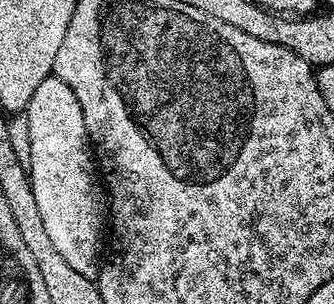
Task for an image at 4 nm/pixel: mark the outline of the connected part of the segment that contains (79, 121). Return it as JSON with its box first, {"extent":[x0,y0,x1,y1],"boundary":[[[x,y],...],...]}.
{"extent":[23,77,107,280],"boundary":[[[50,77],[39,84],[35,93],[31,93],[31,101],[23,118],[29,122],[27,170],[35,193],[35,202],[39,204],[39,213],[43,217],[43,225],[47,228],[57,252],[66,259],[67,265],[83,273],[83,277],[96,280],[99,260],[103,255],[103,236],[107,231],[107,195],[103,190],[102,180],[95,174],[95,156],[91,150],[87,125],[83,125],[83,109],[79,109],[75,93],[71,93],[71,89],[63,85],[63,81]]]}

